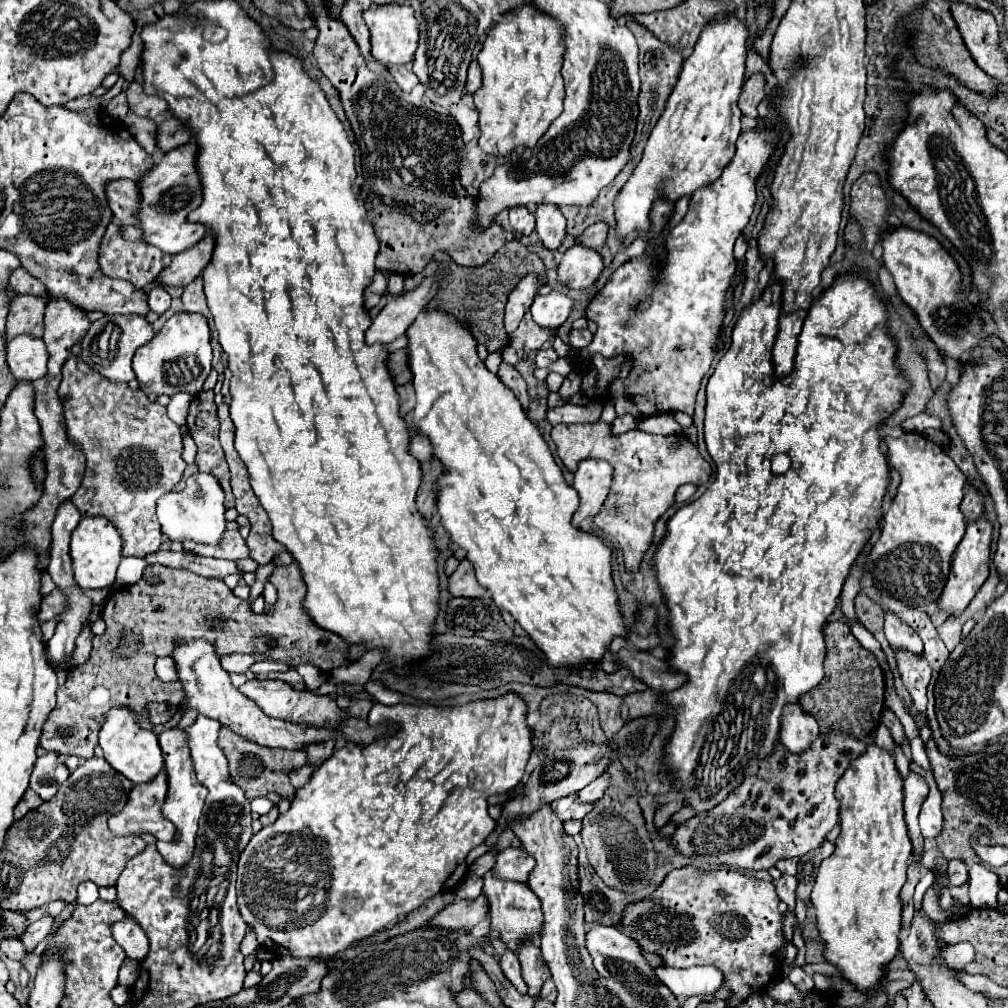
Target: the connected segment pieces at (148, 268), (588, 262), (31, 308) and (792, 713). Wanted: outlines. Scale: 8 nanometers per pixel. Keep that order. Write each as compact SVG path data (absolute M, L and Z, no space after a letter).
M114 220L110 222L102 242L100 242L100 270L104 276L108 278L120 278L126 282L132 282L136 288L146 288L150 286L156 276L160 274L160 270L164 268L162 264L162 252L154 246L148 246L144 242L128 242L120 236L120 224Z
M582 244L568 248L558 264L558 282L566 288L588 288L600 276L604 264L596 250L590 250Z
M16 294L14 302L10 302L10 314L6 322L6 340L16 338L18 334L30 334L32 338L42 338L44 308L46 308L46 302L42 298Z
M800 704L786 706L780 730L780 742L786 746L786 750L802 754L802 750L810 748L810 742L814 742L814 738L818 738L818 724L814 718L810 714L804 714Z

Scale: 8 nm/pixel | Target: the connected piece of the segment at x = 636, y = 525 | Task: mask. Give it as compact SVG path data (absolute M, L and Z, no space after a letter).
M598 420L592 424L558 424L552 428L552 440L558 448L558 458L570 472L574 472L578 462L584 458L606 460L614 468L610 494L598 516L594 516L594 524L620 544L628 572L638 570L652 540L654 522L674 504L676 488L682 484L702 486L708 482L712 472L710 464L684 434L656 436L630 430L626 434L612 436L610 426Z

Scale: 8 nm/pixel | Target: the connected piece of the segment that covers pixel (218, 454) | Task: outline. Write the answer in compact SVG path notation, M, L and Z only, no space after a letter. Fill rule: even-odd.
M200 392L194 396L188 412L188 430L198 446L196 466L200 472L214 474L226 492L226 508L234 508L234 494L230 488L230 470L224 460L222 446L218 442L218 416L214 392Z

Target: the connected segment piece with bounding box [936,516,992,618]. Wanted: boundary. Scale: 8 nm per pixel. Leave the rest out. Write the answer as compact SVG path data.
M982 516L976 522L970 522L966 528L966 534L962 538L962 542L958 544L954 558L952 558L952 566L950 566L950 574L948 574L948 582L944 586L944 594L940 596L936 608L942 612L948 612L948 616L958 616L964 612L964 608L970 604L970 600L976 596L976 592L980 590L980 586L984 584L984 580L988 578L988 562L990 562L990 540L992 540L992 524Z

